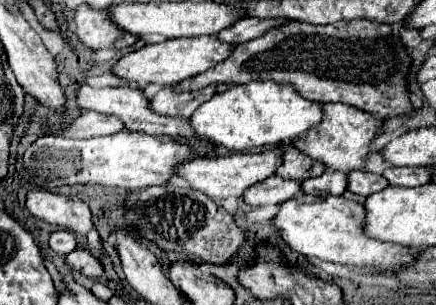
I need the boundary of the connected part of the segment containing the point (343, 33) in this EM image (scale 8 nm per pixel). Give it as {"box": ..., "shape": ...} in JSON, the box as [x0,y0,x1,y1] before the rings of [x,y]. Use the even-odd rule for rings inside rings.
{"box":[174,19,412,119],"shape":[[[352,19],[332,25],[286,21],[256,39],[236,45],[228,59],[196,77],[180,81],[174,89],[182,93],[182,89],[194,91],[218,83],[244,85],[250,81],[274,81],[278,85],[292,85],[308,101],[338,101],[384,119],[412,111],[404,81],[408,67],[410,57],[388,23],[372,19]]]}

